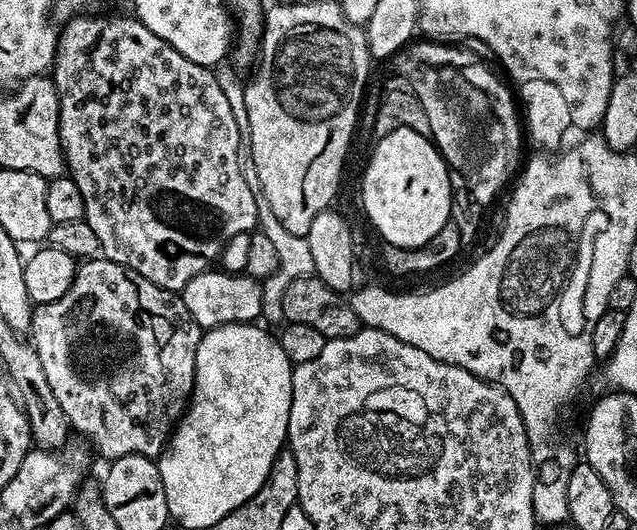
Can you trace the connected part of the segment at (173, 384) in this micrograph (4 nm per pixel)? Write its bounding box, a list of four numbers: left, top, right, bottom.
[31,259,202,462]

